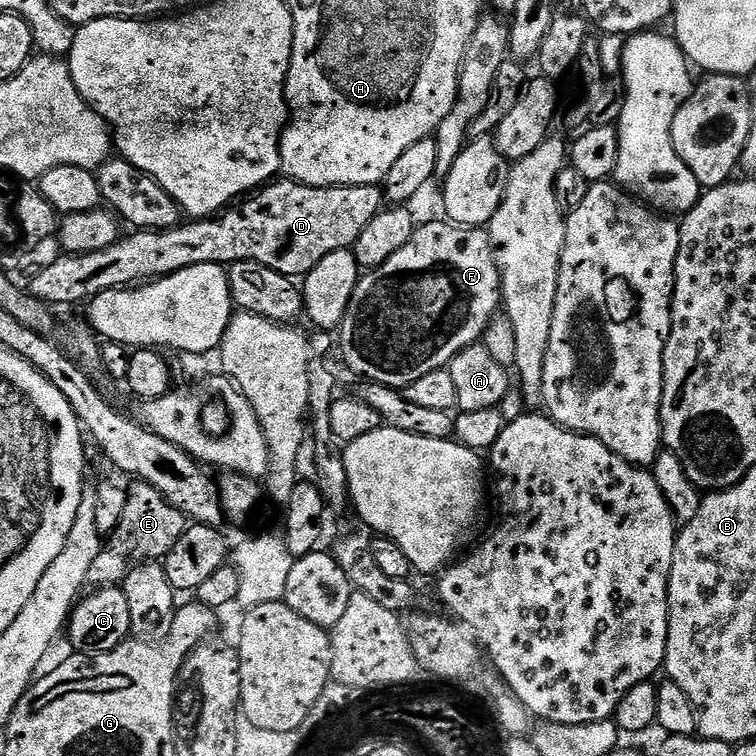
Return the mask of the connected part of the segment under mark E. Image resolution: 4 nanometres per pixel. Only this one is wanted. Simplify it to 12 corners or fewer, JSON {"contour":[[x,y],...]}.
{"contour":[[129,483],[122,522],[88,584],[119,585],[160,562],[190,521],[154,486]]}

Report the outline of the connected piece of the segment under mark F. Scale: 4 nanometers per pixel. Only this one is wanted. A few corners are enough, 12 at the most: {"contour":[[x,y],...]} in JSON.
{"contour":[[422,225],[361,275],[349,370],[402,390],[501,304],[485,229]]}

